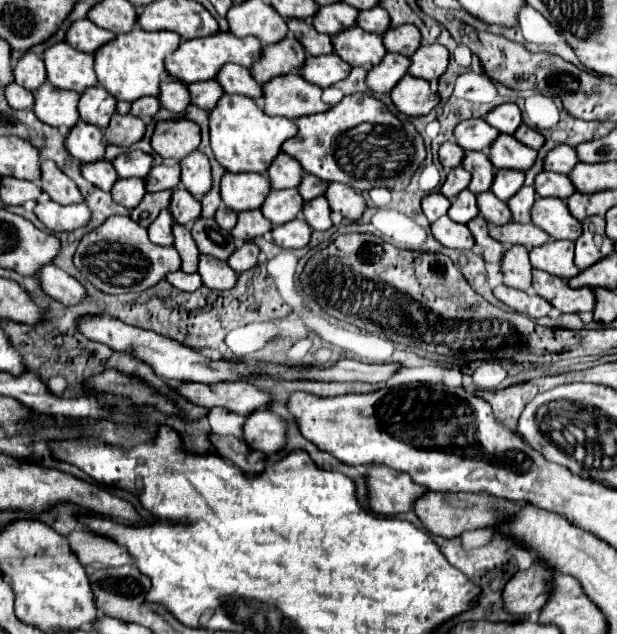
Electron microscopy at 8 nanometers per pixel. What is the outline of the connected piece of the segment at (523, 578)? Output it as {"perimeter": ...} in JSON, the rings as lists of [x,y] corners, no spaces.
{"perimeter":[[[539,560],[529,570],[519,570],[503,588],[503,610],[515,616],[531,614],[547,602],[547,582],[553,572]]]}

